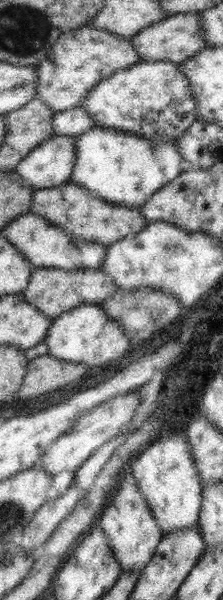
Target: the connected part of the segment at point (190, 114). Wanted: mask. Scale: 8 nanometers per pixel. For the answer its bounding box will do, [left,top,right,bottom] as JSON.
[79,61,197,142]

